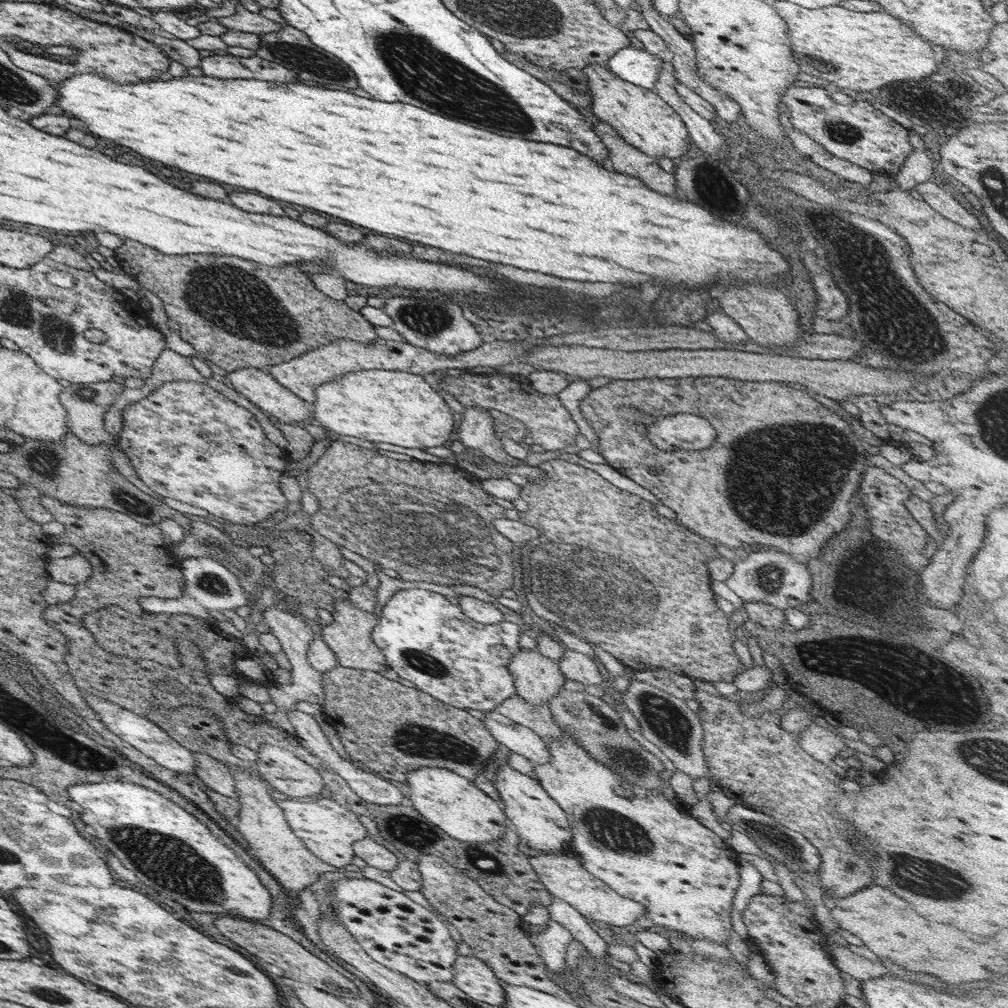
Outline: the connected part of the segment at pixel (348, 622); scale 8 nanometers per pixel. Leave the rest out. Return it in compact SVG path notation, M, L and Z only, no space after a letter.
M349 599L334 600L335 611L334 623L328 626L322 626L320 629L319 638L334 651L335 657L340 665L346 668L369 670L373 673L381 673L382 670L388 669L385 656L372 638L372 630L377 625L376 615L364 610L358 610L355 604Z

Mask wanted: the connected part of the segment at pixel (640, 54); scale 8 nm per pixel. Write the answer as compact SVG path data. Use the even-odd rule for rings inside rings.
M626 46L613 54L605 66L608 66L608 70L612 70L612 74L616 74L618 78L624 78L636 86L654 91L662 60L646 52L644 48Z

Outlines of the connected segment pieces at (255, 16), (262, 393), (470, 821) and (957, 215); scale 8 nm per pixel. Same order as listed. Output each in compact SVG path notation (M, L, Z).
M242 4L234 6L233 15L219 17L216 22L226 26L230 31L249 32L259 36L282 29L282 26L276 24L274 20L270 20L260 13L252 13Z
M240 368L226 376L235 391L265 414L283 423L311 420L312 409L309 404L276 381L267 369Z
M422 766L410 770L405 776L410 806L449 836L454 836L460 842L486 845L503 840L509 824L502 804L490 798L473 781L436 766Z
M926 181L919 183L915 189L922 194L925 202L928 203L936 212L945 216L950 221L968 228L968 230L981 230L982 226L976 216L972 215L962 204L957 203L952 194L935 183Z

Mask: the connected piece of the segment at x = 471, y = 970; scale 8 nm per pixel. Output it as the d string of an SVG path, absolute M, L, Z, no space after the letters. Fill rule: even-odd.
M458 956L456 962L452 964L452 969L454 969L452 982L470 998L495 1007L503 1006L506 1002L504 998L506 993L500 979L482 960L474 956Z

